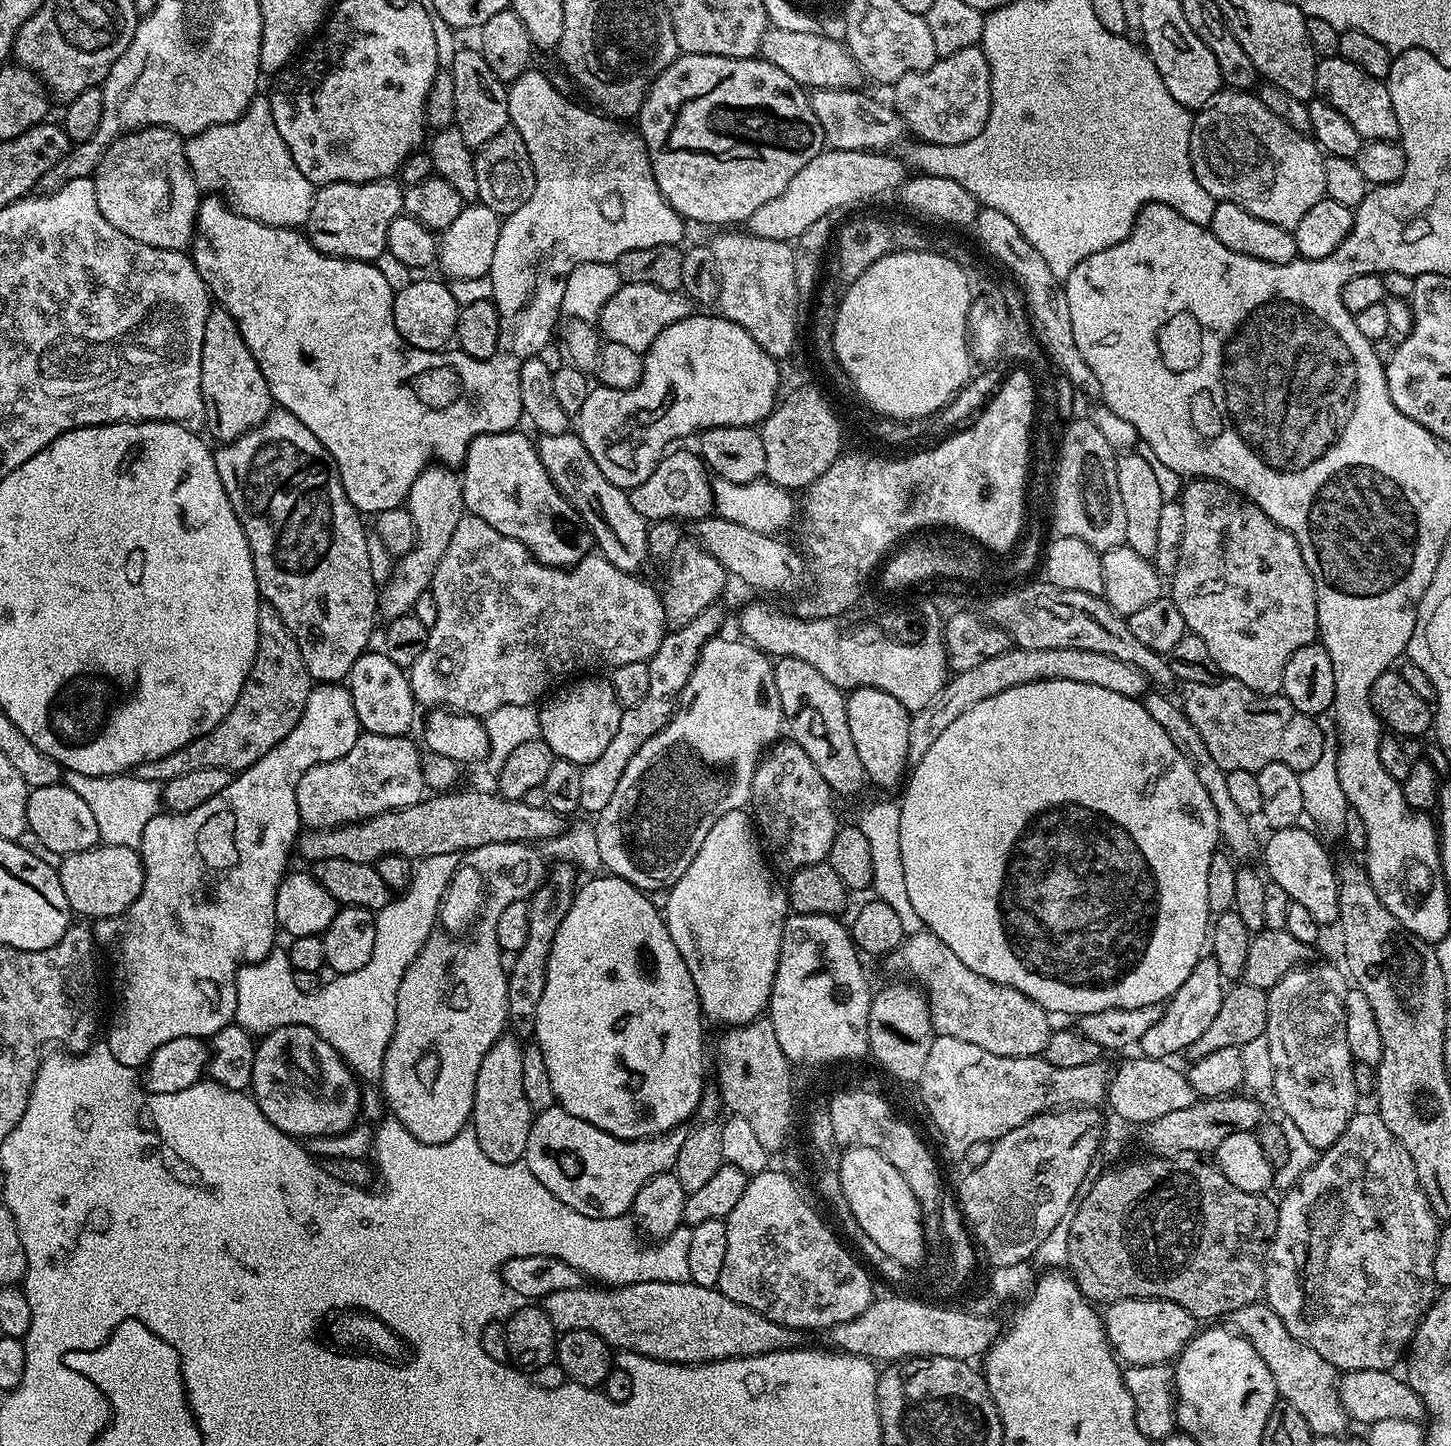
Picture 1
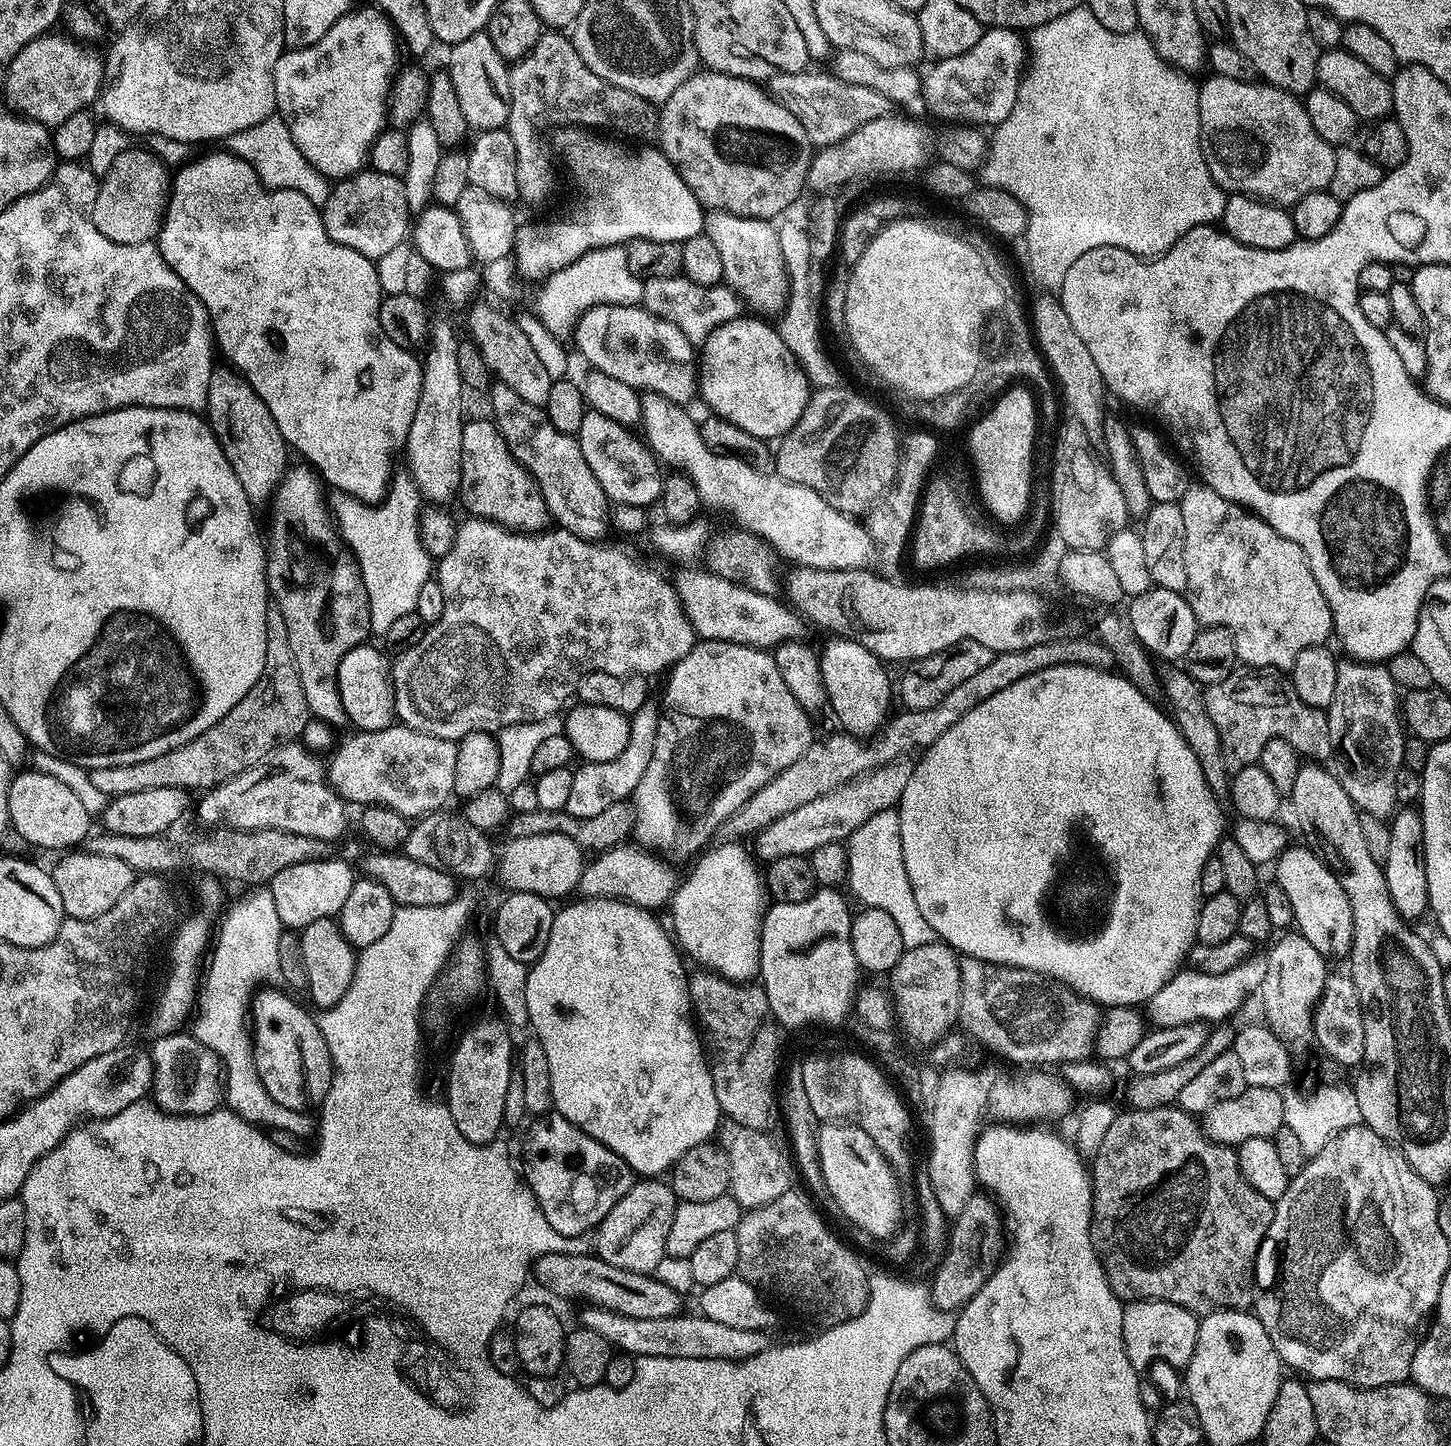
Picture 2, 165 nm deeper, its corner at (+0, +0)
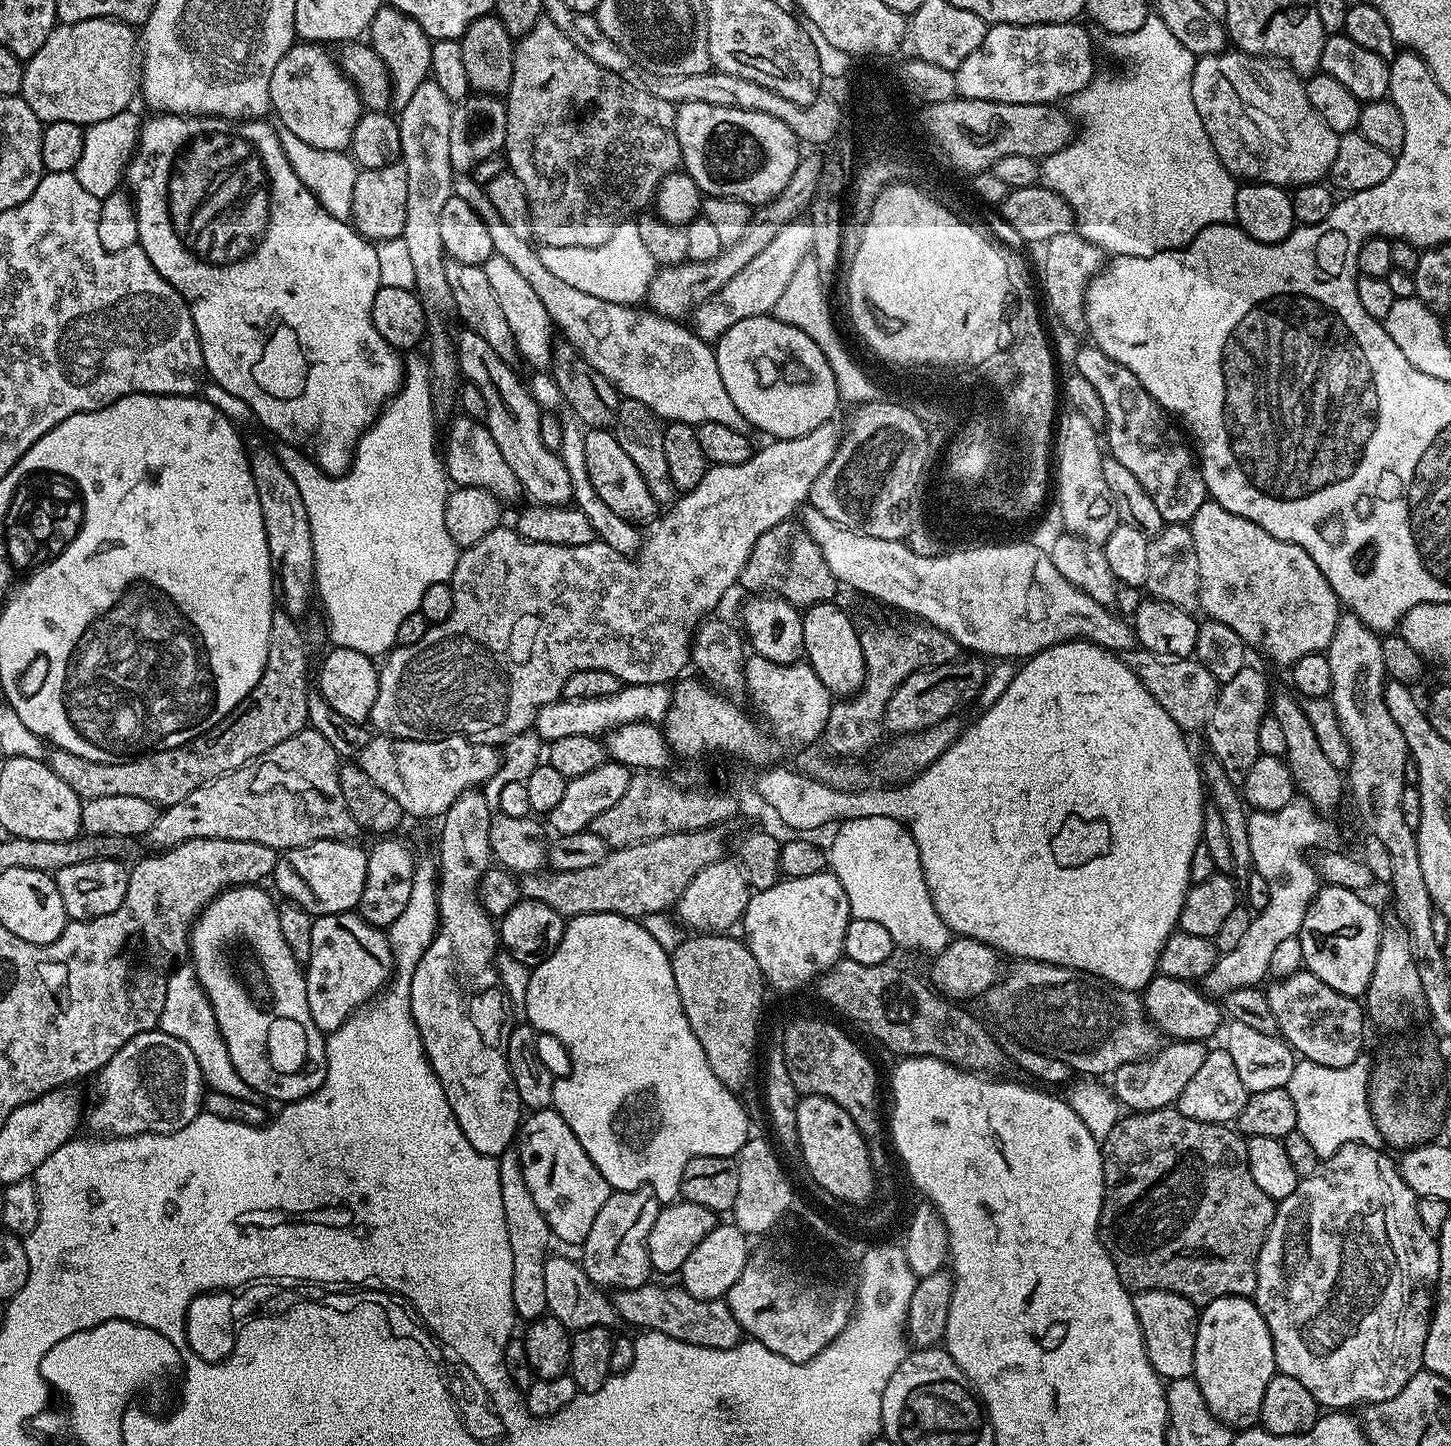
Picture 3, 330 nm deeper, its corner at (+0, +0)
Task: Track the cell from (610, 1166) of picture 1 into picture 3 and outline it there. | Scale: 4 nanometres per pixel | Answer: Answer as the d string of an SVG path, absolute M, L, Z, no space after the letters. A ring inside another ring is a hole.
M553 1107L537 1108L523 1117L518 1147L526 1186L530 1186L530 1194L534 1194L534 1202L538 1202L538 1210L542 1210L553 1237L564 1244L583 1245L590 1226L594 1226L594 1218L598 1218L598 1210L609 1198L606 1178L590 1162L582 1142L574 1138L574 1130L566 1126Z

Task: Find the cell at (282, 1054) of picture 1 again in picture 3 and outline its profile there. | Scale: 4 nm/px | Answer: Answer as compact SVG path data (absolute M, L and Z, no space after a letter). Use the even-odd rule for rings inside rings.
M242 884L239 888L227 888L225 892L220 892L204 907L196 923L192 925L192 934L190 937L190 964L197 972L197 978L209 998L210 1006L213 1007L214 1017L217 1018L218 1030L226 1042L226 1050L230 1050L230 1062L234 1062L234 1070L261 1097L269 1096L272 1100L279 1102L291 1102L301 1100L310 1095L314 1090L322 1086L326 1078L326 1054L324 1046L326 1043L325 1033L314 1026L314 1018L310 1016L310 1002L307 1001L306 982L304 981L305 969L301 961L294 958L286 938L282 938L282 926L280 925L280 908L278 904L272 901L273 893L267 892L264 886L254 884Z

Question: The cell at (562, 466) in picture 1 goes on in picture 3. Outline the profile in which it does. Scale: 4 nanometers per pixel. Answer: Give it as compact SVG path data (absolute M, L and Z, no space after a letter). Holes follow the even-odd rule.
M467 330L461 331L461 333L461 336L457 335L454 340L456 361L460 364L460 376L467 383L478 386L478 390L482 390L482 398L486 402L488 429L494 438L494 442L498 442L498 450L502 450L502 458L506 458L510 470L514 470L523 495L525 497L529 496L529 501L538 504L567 505L572 499L570 474L566 474L566 466L560 455L550 451L538 434L542 410L529 394L527 383L516 377L516 372L512 369L513 365L509 361L503 360L498 354L494 354L494 349L490 347L490 342L486 342L486 338L481 338L480 335Z

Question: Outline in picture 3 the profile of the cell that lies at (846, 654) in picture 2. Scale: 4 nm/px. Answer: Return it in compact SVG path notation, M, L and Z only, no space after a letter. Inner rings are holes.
M825 602L814 604L803 613L802 642L804 643L804 656L806 662L822 678L822 686L831 692L833 697L847 698L859 690L864 681L864 659L862 658L862 646L860 645L860 633L857 625L852 625L852 620L839 608L839 603Z

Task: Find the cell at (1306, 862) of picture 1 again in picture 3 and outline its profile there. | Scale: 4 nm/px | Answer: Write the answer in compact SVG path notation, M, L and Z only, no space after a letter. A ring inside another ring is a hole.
M1338 885L1321 887L1312 899L1312 904L1306 910L1306 918L1300 927L1299 938L1302 942L1304 968L1313 972L1326 986L1338 990L1338 994L1363 997L1368 991L1368 984L1374 974L1374 962L1378 958L1380 949L1380 930L1382 916L1379 916L1370 905L1364 901L1365 897L1359 892L1342 889Z

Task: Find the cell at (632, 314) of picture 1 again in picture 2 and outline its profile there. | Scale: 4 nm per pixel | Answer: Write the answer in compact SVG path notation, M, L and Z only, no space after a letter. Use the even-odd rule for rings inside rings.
M681 274L674 278L650 278L644 281L642 307L650 315L678 326L693 346L703 345L704 340L718 326L741 319L742 301L736 292L721 282L714 286L698 286Z

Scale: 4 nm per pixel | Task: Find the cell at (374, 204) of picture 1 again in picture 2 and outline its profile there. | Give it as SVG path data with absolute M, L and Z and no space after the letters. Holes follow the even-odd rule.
M361 170L345 180L331 185L326 202L320 213L326 226L326 234L334 242L350 250L358 250L375 262L382 254L394 250L394 246L405 243L410 232L410 213L406 202L406 190L401 177Z

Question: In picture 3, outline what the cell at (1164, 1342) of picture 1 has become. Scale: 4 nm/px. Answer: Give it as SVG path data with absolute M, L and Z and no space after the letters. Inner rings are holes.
M1166 1290L1137 1292L1132 1297L1132 1305L1142 1330L1150 1366L1154 1366L1156 1373L1168 1382L1191 1377L1196 1345L1197 1305L1190 1303L1184 1296Z

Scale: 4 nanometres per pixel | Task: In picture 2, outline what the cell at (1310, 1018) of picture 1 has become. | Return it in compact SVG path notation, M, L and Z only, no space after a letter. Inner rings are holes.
M1292 930L1281 936L1284 937L1280 941L1277 939L1271 945L1272 949L1267 949L1266 978L1262 978L1258 999L1264 1007L1263 1019L1267 1027L1285 1044L1295 1046L1303 1040L1313 1039L1312 1013L1316 1010L1316 1004L1324 993L1324 983L1330 975L1329 961L1318 954L1318 950L1314 950L1314 946L1310 946L1310 942L1306 942L1299 931Z

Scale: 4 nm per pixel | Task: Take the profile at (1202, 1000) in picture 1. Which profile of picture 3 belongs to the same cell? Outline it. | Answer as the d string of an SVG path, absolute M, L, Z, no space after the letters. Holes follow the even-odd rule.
M1172 1040L1147 1060L1122 1066L1111 1077L1110 1088L1119 1103L1132 1112L1171 1108L1182 1094L1182 1090L1186 1090L1186 1082L1190 1082L1190 1078L1194 1078L1195 1072L1201 1068L1202 1062L1206 1062L1208 1053L1209 1049L1201 1041Z

